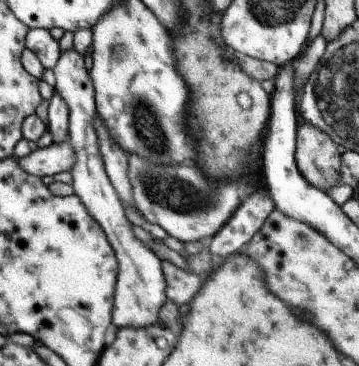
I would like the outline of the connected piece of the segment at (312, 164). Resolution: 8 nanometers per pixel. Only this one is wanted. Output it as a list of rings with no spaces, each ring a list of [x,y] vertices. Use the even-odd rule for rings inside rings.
[[[299,120],[295,141],[296,169],[308,185],[322,193],[340,185],[340,154],[327,133]]]

